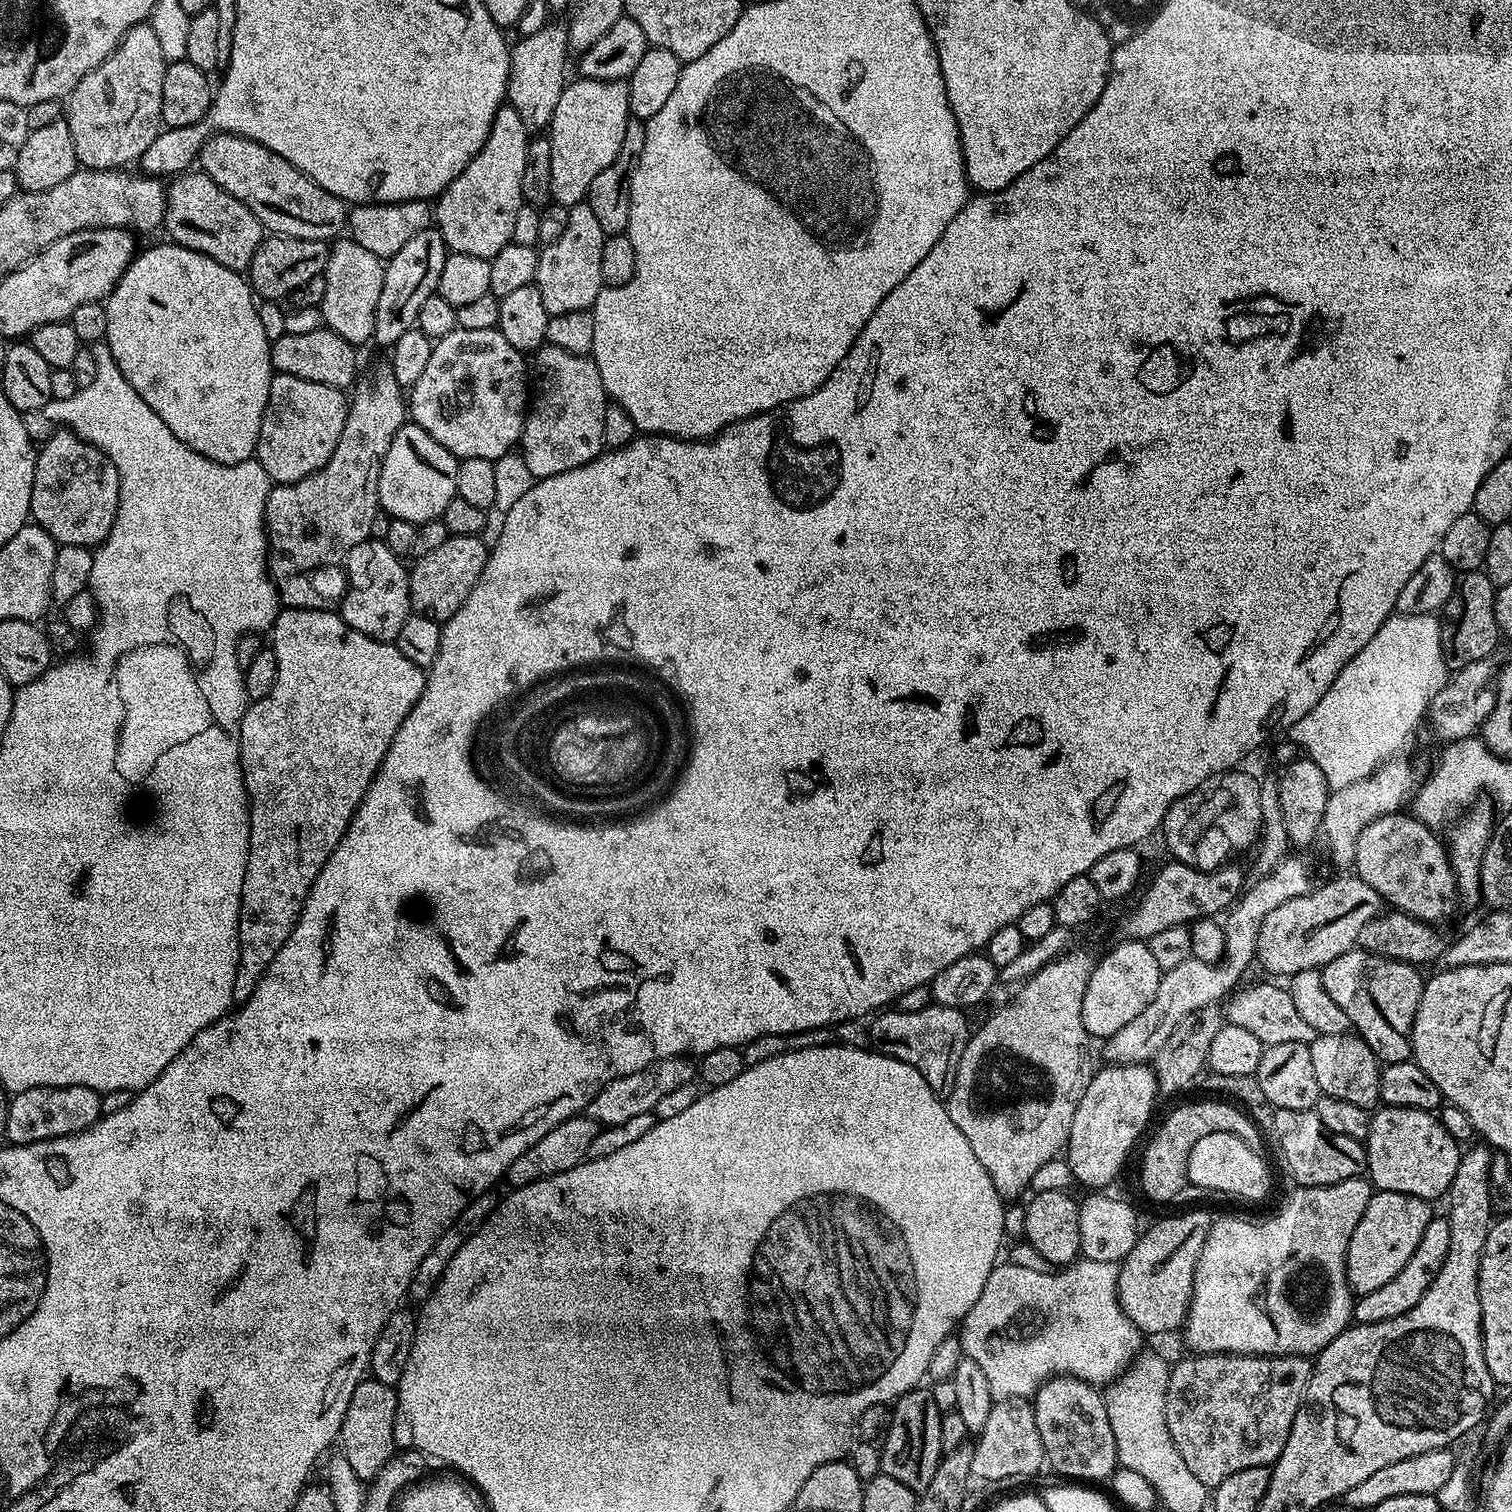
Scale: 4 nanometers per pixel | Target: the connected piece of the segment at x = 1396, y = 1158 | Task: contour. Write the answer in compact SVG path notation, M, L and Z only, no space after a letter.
M1380 1106L1371 1113L1371 1117L1372 1121L1366 1141L1368 1154L1366 1172L1371 1183L1381 1192L1401 1192L1429 1202L1436 1202L1439 1196L1441 1199L1454 1182L1454 1170L1458 1170L1462 1151L1458 1141L1441 1126L1439 1119L1431 1112L1414 1110L1413 1108Z

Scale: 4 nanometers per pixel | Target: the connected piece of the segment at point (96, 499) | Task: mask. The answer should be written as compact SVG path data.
M57 429L47 437L37 453L34 486L31 487L31 510L33 521L44 528L59 545L82 545L97 547L108 536L117 514L120 479L117 468L108 456L90 443L78 438L68 429Z

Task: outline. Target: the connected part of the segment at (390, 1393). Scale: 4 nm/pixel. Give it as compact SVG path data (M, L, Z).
M371 1378L361 1380L350 1394L350 1406L340 1423L339 1447L350 1462L354 1474L365 1482L370 1482L393 1459L398 1441L394 1438L394 1418L396 1417L396 1389L391 1384L383 1384Z

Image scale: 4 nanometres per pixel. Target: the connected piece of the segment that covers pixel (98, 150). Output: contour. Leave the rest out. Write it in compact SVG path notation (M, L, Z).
M145 22L134 25L120 39L120 45L97 68L86 73L66 100L66 119L70 126L70 138L74 138L77 165L85 168L123 169L135 165L140 156L146 154L146 146L150 146L150 142L154 142L162 130L160 111L165 67L166 61L158 46L158 38L151 23Z

